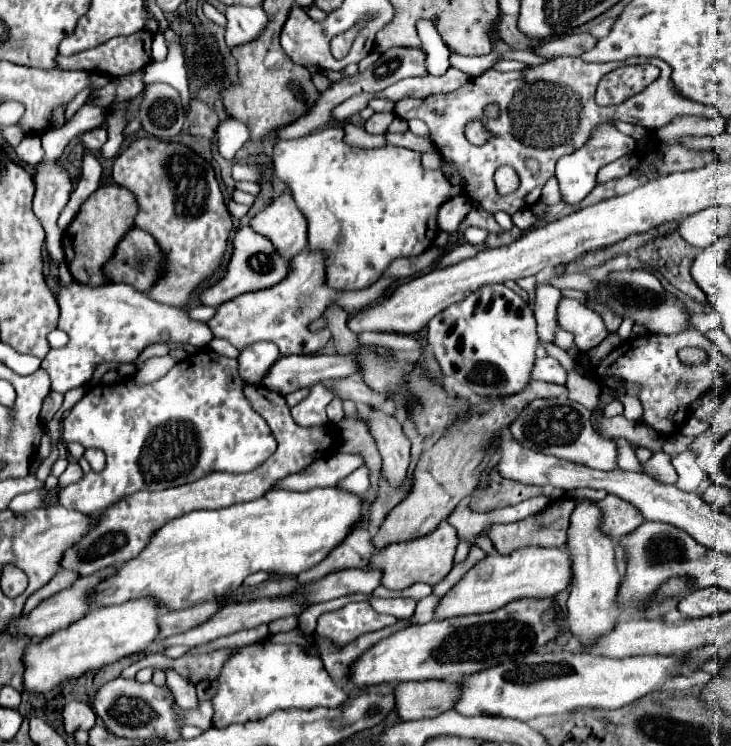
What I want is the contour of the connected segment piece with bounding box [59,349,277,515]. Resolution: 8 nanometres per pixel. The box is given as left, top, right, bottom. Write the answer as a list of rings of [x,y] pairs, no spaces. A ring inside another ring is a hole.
[[[201,349],[185,357],[165,377],[145,387],[133,385],[131,377],[117,381],[113,389],[105,387],[103,383],[95,385],[63,419],[61,437],[65,437],[67,443],[77,441],[83,447],[101,449],[107,457],[107,465],[101,473],[87,473],[77,485],[61,489],[59,505],[83,515],[91,515],[135,491],[179,487],[213,471],[247,473],[259,467],[269,455],[275,453],[277,441],[265,419],[251,409],[243,387],[245,381],[237,371],[237,361],[223,357],[213,349]]]

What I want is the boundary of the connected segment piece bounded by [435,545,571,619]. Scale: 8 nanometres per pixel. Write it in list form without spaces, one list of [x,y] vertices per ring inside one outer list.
[[[529,545],[525,549],[515,549],[511,555],[487,555],[441,597],[439,605],[435,607],[435,619],[491,613],[505,607],[509,601],[525,597],[551,597],[567,589],[569,583],[571,563],[567,549]]]

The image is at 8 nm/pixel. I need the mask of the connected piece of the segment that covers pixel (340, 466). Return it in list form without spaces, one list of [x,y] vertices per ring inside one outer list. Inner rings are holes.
[[[347,453],[327,455],[327,459],[319,459],[311,463],[301,473],[293,473],[279,479],[273,485],[273,489],[307,491],[317,487],[335,487],[339,479],[347,477],[351,471],[355,471],[361,465],[363,465],[363,459],[359,455],[347,455]]]

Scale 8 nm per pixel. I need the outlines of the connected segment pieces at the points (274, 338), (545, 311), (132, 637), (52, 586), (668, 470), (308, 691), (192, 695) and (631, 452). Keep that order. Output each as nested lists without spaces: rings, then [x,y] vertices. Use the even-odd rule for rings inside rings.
[[[307,247],[289,261],[289,273],[283,281],[279,281],[277,285],[267,287],[267,289],[243,293],[231,301],[219,305],[215,317],[207,325],[211,327],[215,337],[227,339],[239,351],[257,341],[271,341],[281,349],[281,355],[313,355],[319,349],[323,349],[329,341],[329,333],[325,329],[321,329],[321,331],[309,329],[309,325],[323,315],[325,307],[333,301],[337,301],[349,313],[361,311],[369,305],[367,295],[371,295],[369,299],[373,299],[373,295],[385,293],[387,287],[381,289],[381,281],[389,281],[387,283],[387,287],[389,287],[395,279],[379,279],[371,287],[354,291],[340,292],[331,289],[327,285],[323,253],[311,251]]]
[[[539,285],[533,315],[537,321],[537,335],[545,343],[553,343],[557,329],[557,305],[561,301],[561,291],[551,285]]]
[[[151,599],[127,601],[123,605],[113,607],[93,607],[85,617],[77,619],[65,629],[55,631],[53,635],[41,639],[39,643],[31,643],[23,653],[23,689],[33,695],[49,693],[65,681],[79,679],[87,671],[101,669],[105,665],[115,663],[117,659],[143,651],[155,637],[155,621],[159,615],[159,607]]]
[[[59,571],[47,585],[43,585],[41,589],[37,589],[37,591],[27,599],[27,603],[25,603],[23,608],[23,615],[29,614],[29,611],[35,609],[43,599],[47,599],[47,597],[51,597],[51,595],[55,595],[55,593],[67,589],[67,587],[71,587],[75,579],[77,579],[75,573],[63,573],[63,571]]]
[[[653,453],[653,457],[643,463],[645,465],[645,473],[663,481],[666,484],[675,484],[677,482],[677,473],[675,467],[671,465],[671,455],[667,453]]]
[[[251,643],[235,649],[221,667],[217,693],[211,699],[215,709],[213,725],[227,727],[233,723],[261,721],[279,709],[337,709],[347,699],[347,691],[329,677],[319,655],[313,655],[295,643]]]
[[[165,669],[165,673],[167,673],[167,685],[175,697],[175,703],[179,707],[197,707],[195,685],[185,681],[183,677],[179,677],[173,669]]]
[[[615,439],[615,443],[619,445],[619,469],[643,473],[643,465],[635,457],[635,449],[627,441],[623,441],[623,439]]]

